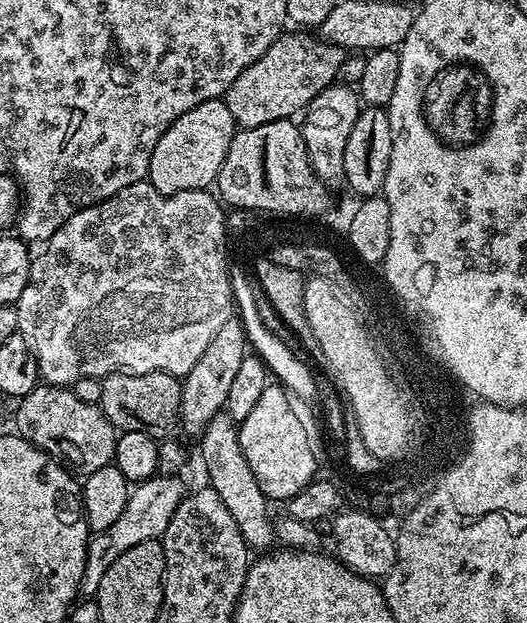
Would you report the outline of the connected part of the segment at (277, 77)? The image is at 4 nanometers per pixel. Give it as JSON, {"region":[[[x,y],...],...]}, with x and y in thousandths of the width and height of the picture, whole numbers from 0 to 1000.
{"region":[[[586,50],[548,51],[535,51],[429,146],[423,161],[450,204],[474,207],[499,204],[499,197],[562,189],[586,173],[605,146],[641,128],[647,104],[658,93],[657,80],[600,58],[594,61],[596,55]]]}

